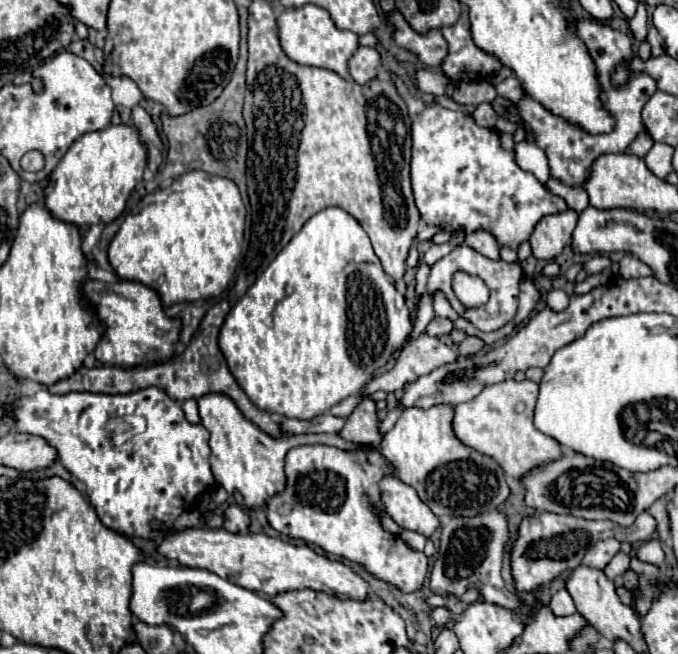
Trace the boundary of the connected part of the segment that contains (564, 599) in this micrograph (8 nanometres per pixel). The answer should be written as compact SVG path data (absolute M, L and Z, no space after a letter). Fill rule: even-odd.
M564 588L558 590L558 592L552 596L550 608L552 608L554 614L558 614L558 616L566 616L566 614L574 614L574 612L576 612L574 600L570 598L570 594L568 594Z

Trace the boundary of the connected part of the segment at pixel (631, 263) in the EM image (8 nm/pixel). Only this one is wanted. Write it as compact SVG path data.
M626 254L620 260L620 276L624 278L640 278L640 276L650 276L650 274L652 270L632 254Z

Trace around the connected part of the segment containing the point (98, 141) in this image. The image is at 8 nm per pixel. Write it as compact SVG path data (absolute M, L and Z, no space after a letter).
M110 124L104 130L84 134L78 138L60 164L50 174L50 182L46 186L46 208L60 220L82 226L82 224L98 224L112 222L118 218L126 206L126 200L134 186L142 180L142 172L146 168L146 146L140 142L140 134L134 126L128 124Z

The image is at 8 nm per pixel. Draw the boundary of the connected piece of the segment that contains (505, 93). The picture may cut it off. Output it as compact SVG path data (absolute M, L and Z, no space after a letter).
M510 76L496 87L497 95L511 100L514 104L520 101L524 90L515 76Z

